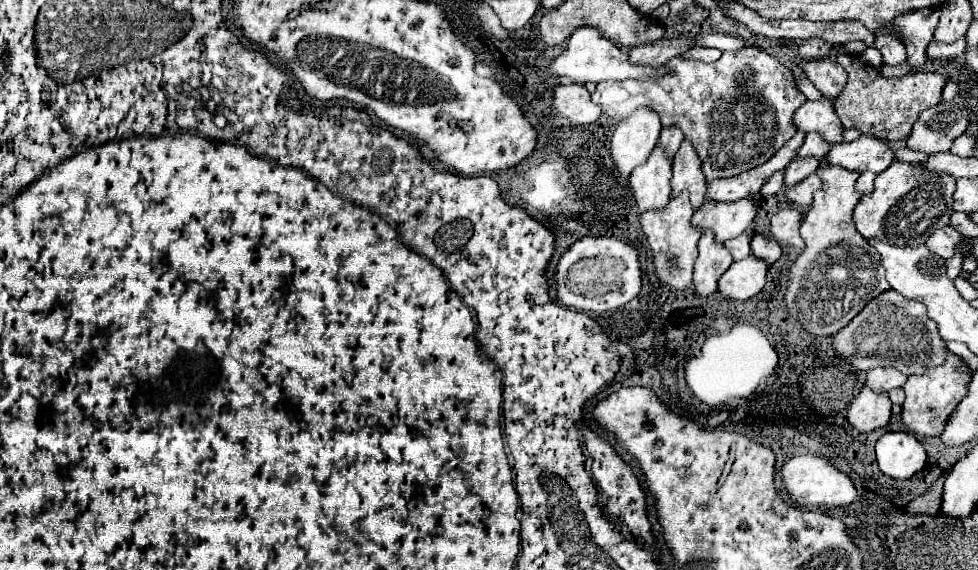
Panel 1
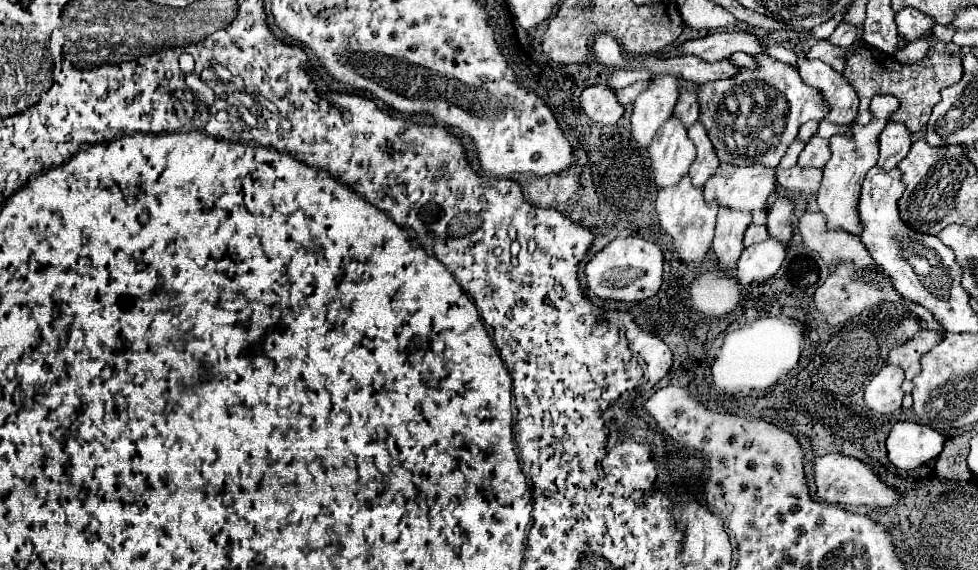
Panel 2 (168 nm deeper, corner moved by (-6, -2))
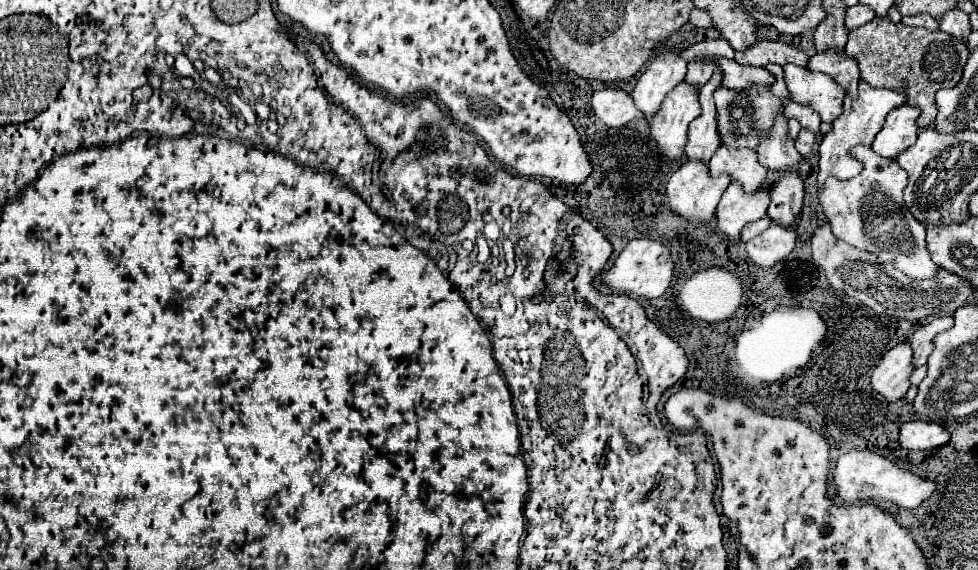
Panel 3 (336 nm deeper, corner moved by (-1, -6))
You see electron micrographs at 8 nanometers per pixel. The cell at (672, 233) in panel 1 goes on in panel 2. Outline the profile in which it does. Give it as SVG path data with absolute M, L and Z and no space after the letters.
M689 175L683 177L677 185L669 189L661 189L655 199L655 211L661 223L663 233L667 233L673 239L675 251L679 255L679 261L683 265L699 267L705 259L711 241L713 241L713 229L715 229L715 217L717 217L717 205L705 205L703 191L693 187Z

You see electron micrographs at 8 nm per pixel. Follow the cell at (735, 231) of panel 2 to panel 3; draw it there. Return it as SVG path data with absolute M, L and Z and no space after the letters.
M732 181L716 209L718 229L728 239L740 239L742 227L750 221L762 219L766 215L768 203L770 203L768 187L760 187L760 191L754 191L754 195L746 195L746 191L742 191L742 185Z

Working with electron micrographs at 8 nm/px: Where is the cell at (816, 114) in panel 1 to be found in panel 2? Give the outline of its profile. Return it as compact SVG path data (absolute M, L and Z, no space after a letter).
M799 57L799 75L803 83L815 87L825 101L825 107L829 109L825 115L825 121L837 123L837 125L849 125L857 115L857 93L853 87L843 79L841 73L835 73L829 65L813 59Z

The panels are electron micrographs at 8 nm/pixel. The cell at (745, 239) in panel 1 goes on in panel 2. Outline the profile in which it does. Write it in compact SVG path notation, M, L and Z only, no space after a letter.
M749 225L747 231L745 231L745 239L743 239L743 245L749 247L749 245L755 245L755 243L761 243L763 239L767 239L767 229L765 225Z

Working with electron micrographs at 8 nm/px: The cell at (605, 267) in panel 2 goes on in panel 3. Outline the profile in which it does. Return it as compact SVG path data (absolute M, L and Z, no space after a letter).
M634 239L620 253L614 267L604 273L604 283L616 289L618 293L630 293L634 297L654 299L668 289L672 273L674 273L674 263L670 257L670 249L666 245L652 239Z

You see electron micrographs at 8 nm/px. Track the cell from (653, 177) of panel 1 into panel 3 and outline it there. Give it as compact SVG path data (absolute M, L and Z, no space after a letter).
M682 81L670 95L666 95L658 115L654 115L650 131L658 149L668 159L678 159L686 145L686 131L690 121L700 115L698 89Z

